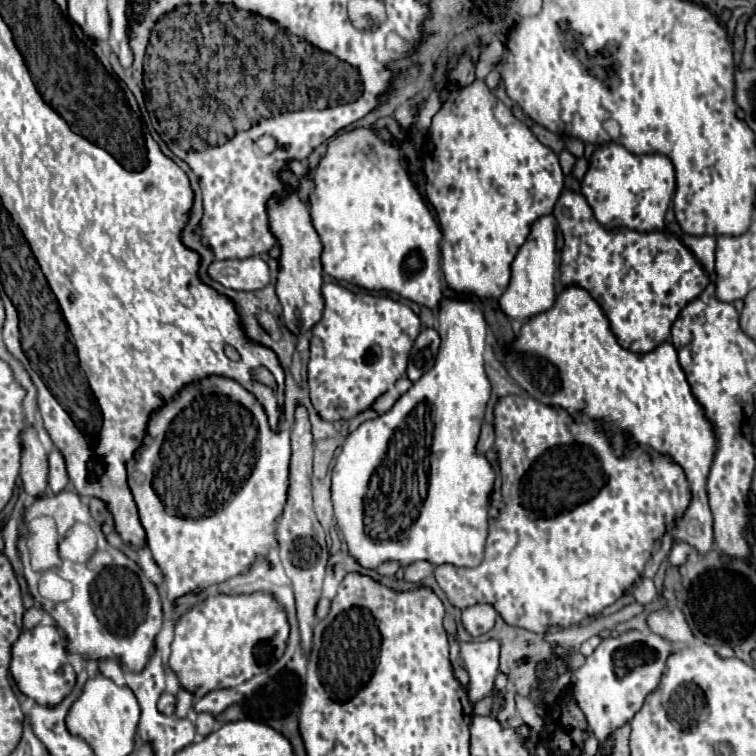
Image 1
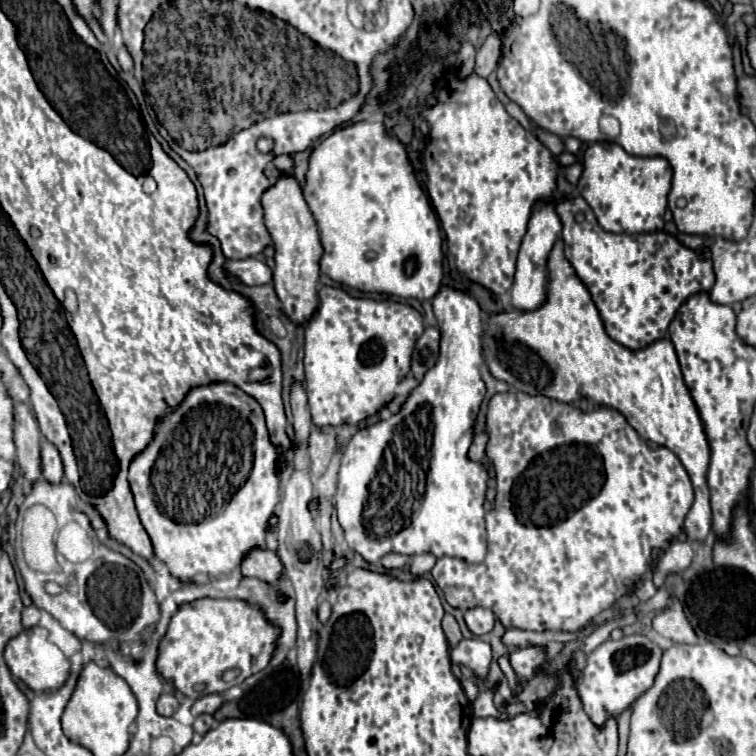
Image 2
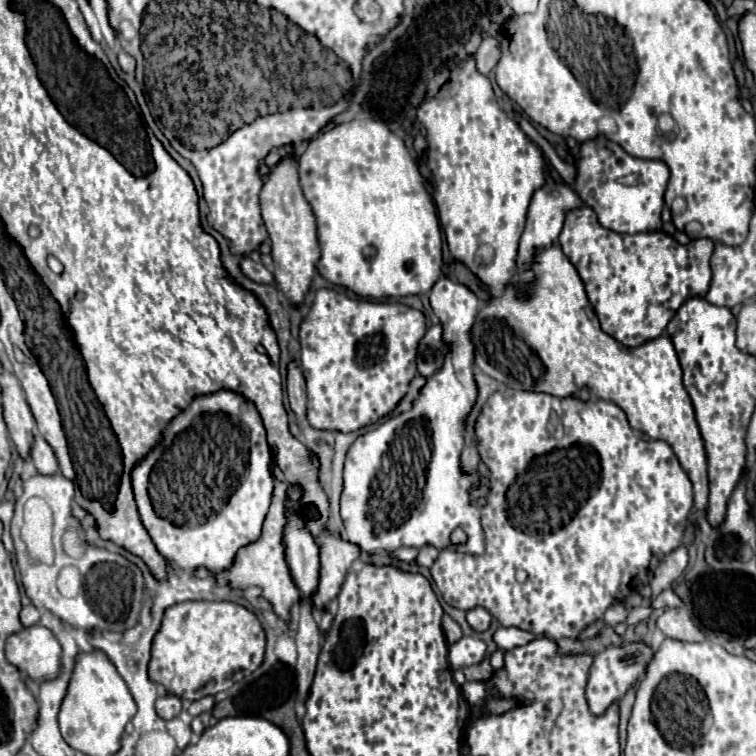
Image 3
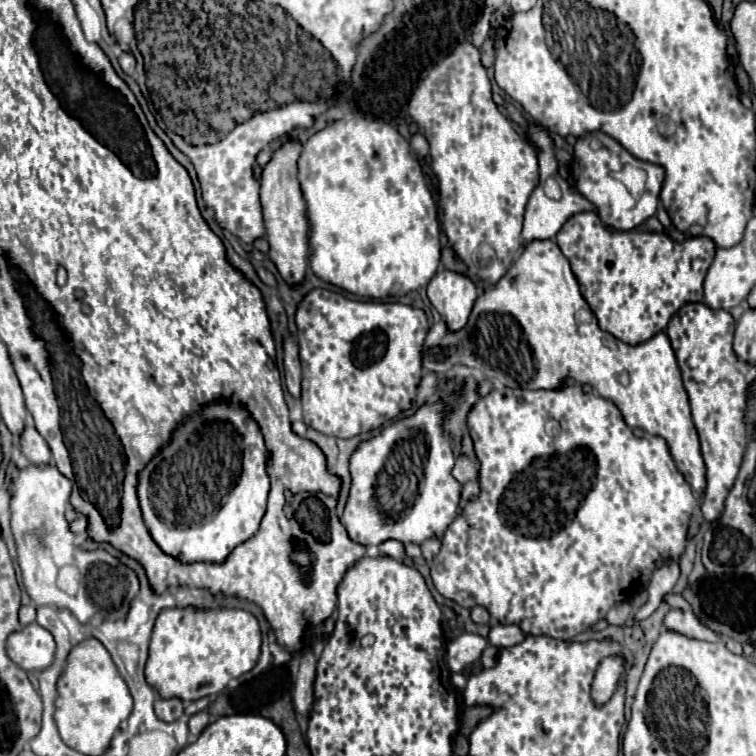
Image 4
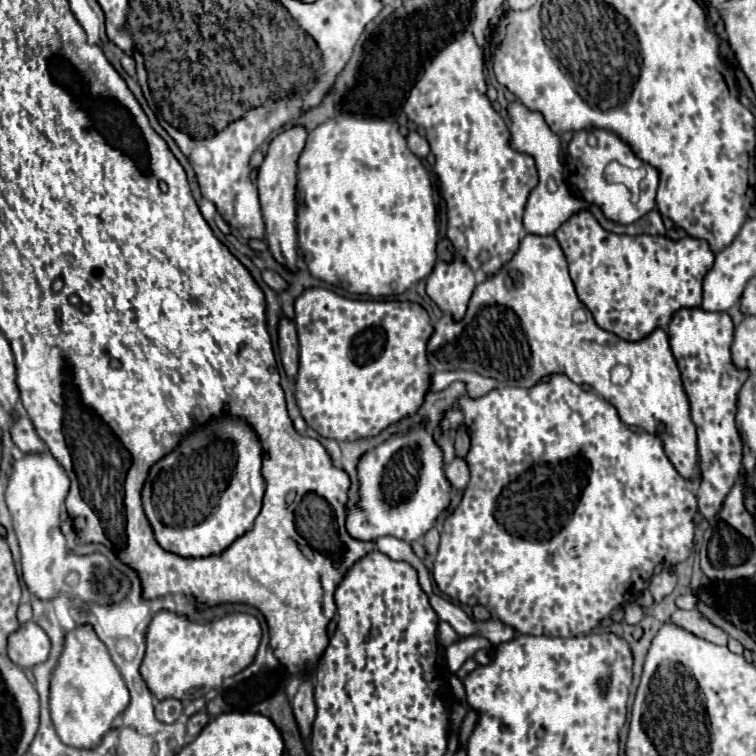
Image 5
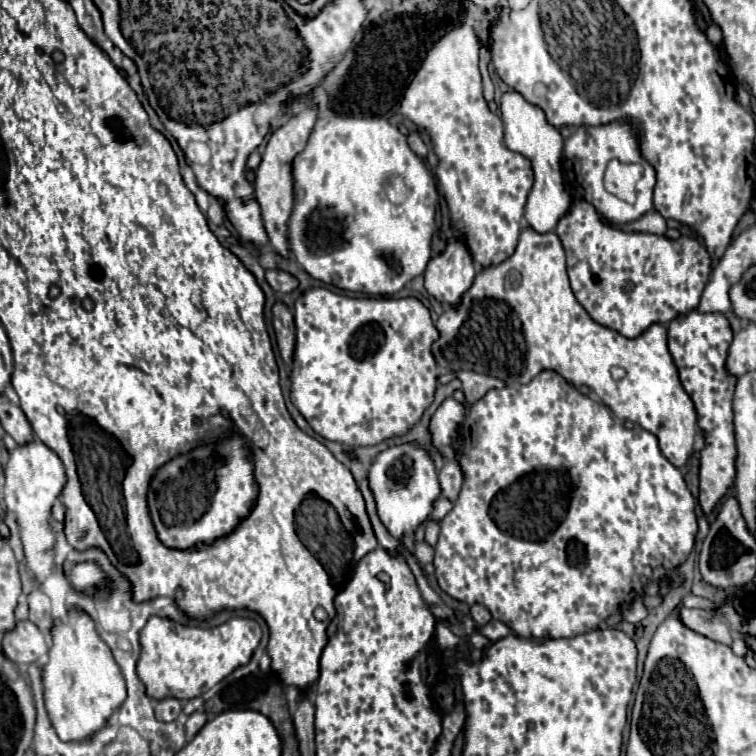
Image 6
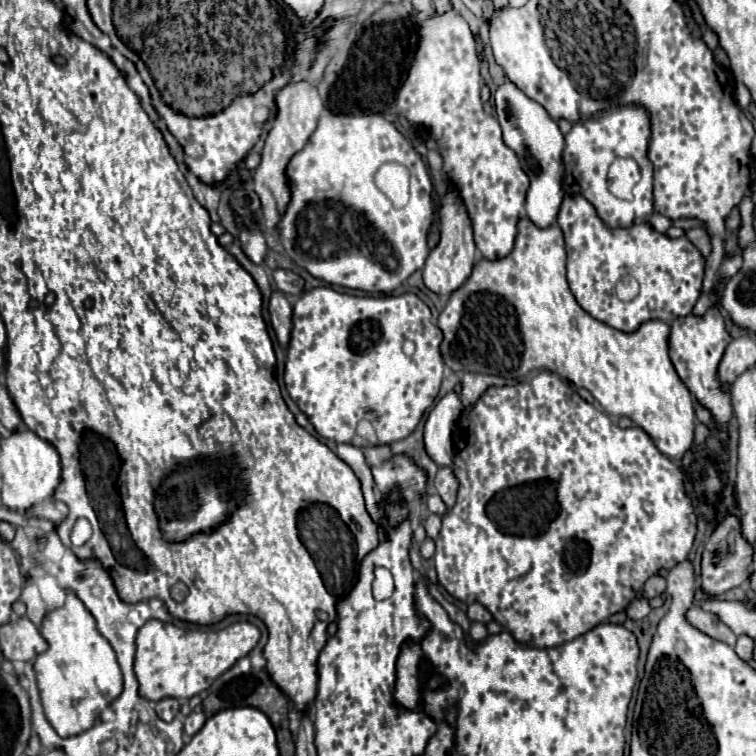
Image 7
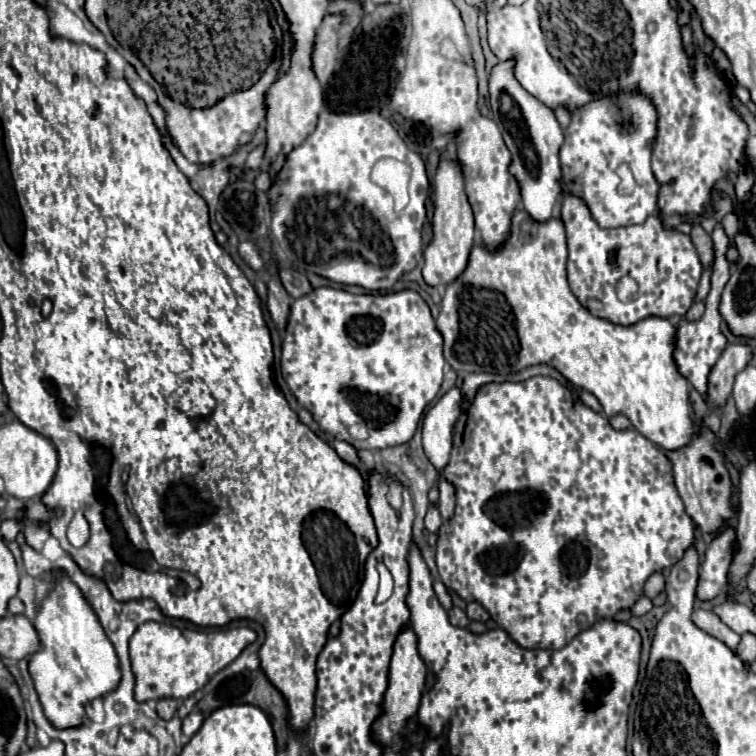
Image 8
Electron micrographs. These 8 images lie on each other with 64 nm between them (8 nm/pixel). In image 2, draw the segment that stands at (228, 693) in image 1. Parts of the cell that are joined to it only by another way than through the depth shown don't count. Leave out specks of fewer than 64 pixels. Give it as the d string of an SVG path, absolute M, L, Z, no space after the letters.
M208 694L208 696L202 696L194 702L192 706L192 714L198 716L198 714L214 714L222 704L226 702L226 698L222 694Z

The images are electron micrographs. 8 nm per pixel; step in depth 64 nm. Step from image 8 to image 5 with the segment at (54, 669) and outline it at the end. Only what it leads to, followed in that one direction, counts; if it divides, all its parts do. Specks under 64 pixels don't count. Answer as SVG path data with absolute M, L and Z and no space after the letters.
M88 626L66 634L64 652L52 674L50 684L50 714L60 740L68 746L92 750L114 728L114 720L124 714L130 704L130 694L112 662L106 646Z

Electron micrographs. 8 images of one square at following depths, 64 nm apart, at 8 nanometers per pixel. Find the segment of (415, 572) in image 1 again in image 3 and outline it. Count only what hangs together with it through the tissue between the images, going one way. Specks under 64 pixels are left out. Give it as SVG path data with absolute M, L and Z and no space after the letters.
M420 548L418 558L416 558L416 564L418 564L418 566L426 566L426 568L430 568L430 566L434 564L436 558L438 558L436 548Z

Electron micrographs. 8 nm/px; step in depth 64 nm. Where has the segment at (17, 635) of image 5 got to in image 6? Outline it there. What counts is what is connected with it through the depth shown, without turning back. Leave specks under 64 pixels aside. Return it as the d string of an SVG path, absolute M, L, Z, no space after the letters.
M30 620L18 622L12 632L6 632L2 646L4 646L4 654L14 664L38 662L50 650L48 642L46 642L46 636Z

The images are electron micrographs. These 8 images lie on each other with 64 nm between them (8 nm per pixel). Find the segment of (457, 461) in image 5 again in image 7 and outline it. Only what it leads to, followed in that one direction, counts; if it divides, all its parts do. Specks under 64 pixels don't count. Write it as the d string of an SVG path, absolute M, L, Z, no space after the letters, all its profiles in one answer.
M444 466L438 470L436 486L438 486L438 494L442 496L446 506L454 506L456 494L458 494L458 480L456 480L454 470L450 466Z

